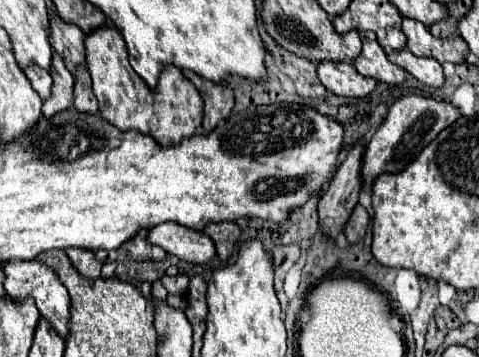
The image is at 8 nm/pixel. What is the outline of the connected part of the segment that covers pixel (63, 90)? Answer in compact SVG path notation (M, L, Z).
M57 56L53 58L51 64L51 76L53 76L53 90L51 90L51 98L47 98L43 102L43 116L45 118L53 118L55 114L67 110L73 106L73 86L75 86L75 78L73 74L65 68L63 58Z

